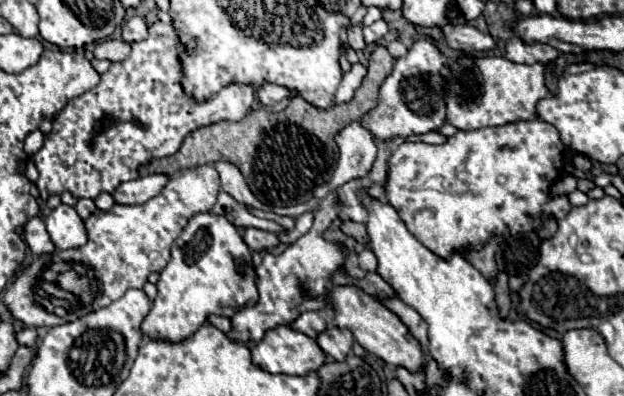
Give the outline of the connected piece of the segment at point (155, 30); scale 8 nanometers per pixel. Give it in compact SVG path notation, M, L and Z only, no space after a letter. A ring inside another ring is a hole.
M155 21L149 25L149 37L141 43L131 45L131 55L125 61L111 63L107 73L101 75L97 87L85 91L79 97L73 97L63 111L53 119L53 131L45 135L43 147L31 155L31 161L39 169L37 189L41 199L47 201L51 195L61 195L69 191L75 199L95 199L101 193L111 193L119 183L137 179L139 165L145 165L151 159L163 159L173 155L185 135L199 127L207 127L219 121L241 121L255 99L255 91L249 85L229 85L223 87L213 99L205 103L191 101L181 89L181 63L179 63L181 45L177 33L171 25Z

